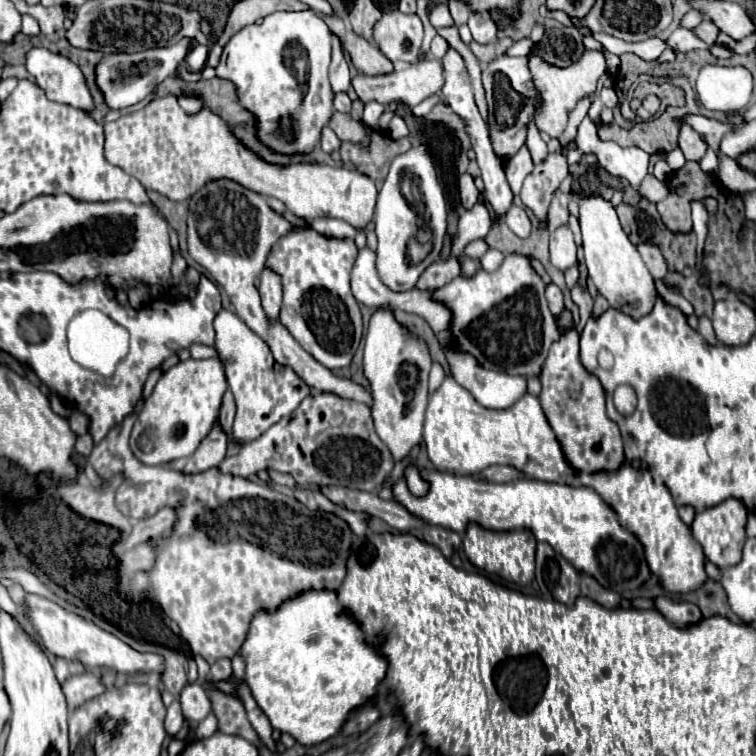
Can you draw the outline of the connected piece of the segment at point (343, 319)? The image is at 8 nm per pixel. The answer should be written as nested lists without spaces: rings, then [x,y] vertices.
[[[294,230],[288,236],[280,238],[266,260],[266,266],[276,270],[282,276],[284,300],[280,310],[280,322],[288,328],[288,332],[296,338],[296,342],[314,356],[322,366],[330,370],[346,368],[352,364],[354,352],[362,340],[362,314],[358,302],[350,292],[350,272],[356,260],[358,248],[352,238],[328,238],[318,234],[316,230]]]

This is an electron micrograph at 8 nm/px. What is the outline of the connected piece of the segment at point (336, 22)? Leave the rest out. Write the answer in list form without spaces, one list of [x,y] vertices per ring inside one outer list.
[[[324,16],[324,20],[330,26],[330,30],[340,36],[340,40],[342,40],[344,48],[350,52],[352,64],[358,68],[358,72],[372,74],[372,76],[392,72],[392,62],[386,56],[382,56],[382,52],[374,44],[370,44],[362,36],[354,34],[342,18],[338,18],[338,16],[326,18]]]

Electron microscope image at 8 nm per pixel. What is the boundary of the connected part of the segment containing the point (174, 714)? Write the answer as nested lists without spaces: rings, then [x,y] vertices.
[[[178,698],[170,704],[170,708],[167,708],[164,725],[166,732],[168,732],[170,736],[174,736],[174,734],[182,728],[182,712],[180,712],[180,702],[178,702]]]

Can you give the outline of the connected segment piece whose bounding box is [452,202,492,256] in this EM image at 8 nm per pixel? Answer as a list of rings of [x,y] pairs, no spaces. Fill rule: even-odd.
[[[478,202],[474,208],[466,210],[458,220],[458,236],[454,240],[456,250],[452,250],[452,256],[460,256],[468,242],[486,238],[490,228],[492,228],[490,210],[482,202]]]

